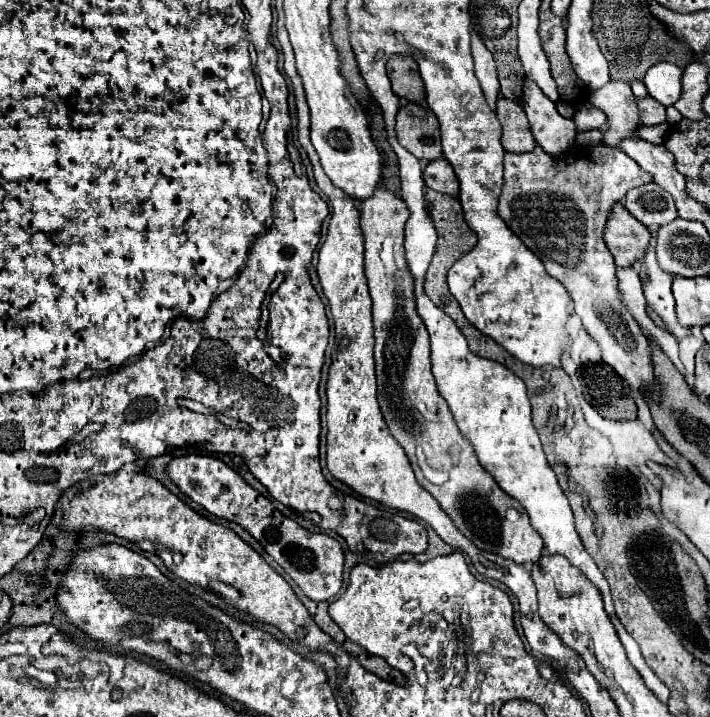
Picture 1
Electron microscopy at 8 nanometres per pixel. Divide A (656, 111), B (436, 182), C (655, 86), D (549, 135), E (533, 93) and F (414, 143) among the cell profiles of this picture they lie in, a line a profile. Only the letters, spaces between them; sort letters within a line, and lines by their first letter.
A
B
C
D E
F

